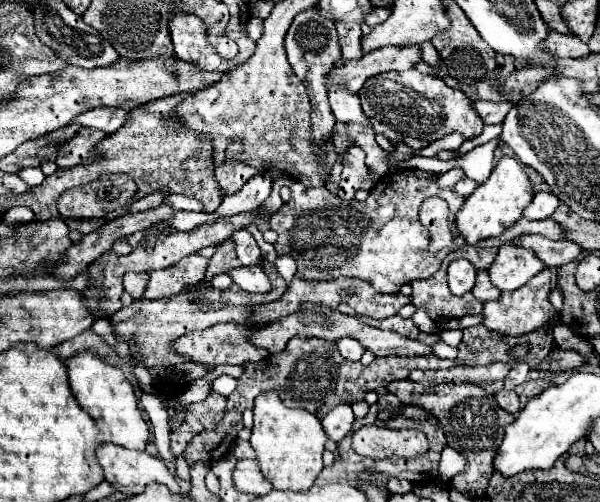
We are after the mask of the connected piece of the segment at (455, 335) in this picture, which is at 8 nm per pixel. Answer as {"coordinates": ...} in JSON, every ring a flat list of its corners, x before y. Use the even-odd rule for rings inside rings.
{"coordinates":[[444,329,444,331,440,331,440,337,442,337,442,341,448,343,450,347,458,347,460,341,462,341,462,329,452,329,452,331]]}

